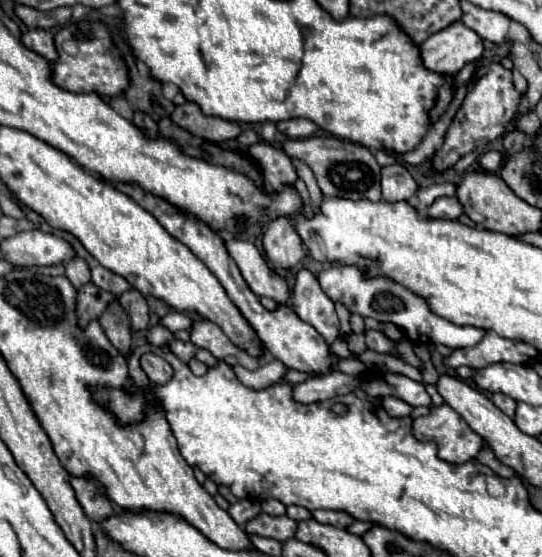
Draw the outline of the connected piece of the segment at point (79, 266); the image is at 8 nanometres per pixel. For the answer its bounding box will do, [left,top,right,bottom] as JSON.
[66,257,90,289]

